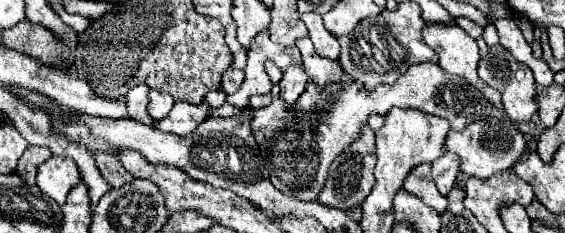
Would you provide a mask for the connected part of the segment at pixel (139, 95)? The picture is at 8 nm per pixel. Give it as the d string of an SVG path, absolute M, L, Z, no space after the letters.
M145 84L141 86L135 86L125 98L127 98L127 108L129 108L129 114L131 118L139 120L139 122L154 127L154 120L147 113L147 105L149 103L149 90Z

